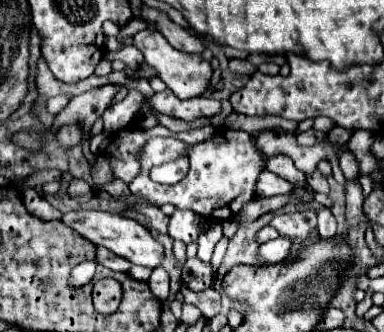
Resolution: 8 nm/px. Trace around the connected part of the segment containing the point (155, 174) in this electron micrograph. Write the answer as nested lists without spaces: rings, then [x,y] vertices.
[[[178,159],[171,163],[165,163],[155,166],[150,170],[150,177],[158,183],[168,185],[176,184],[184,179],[189,170],[189,162],[187,159]]]

